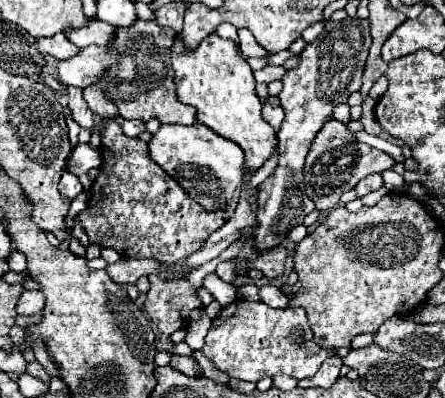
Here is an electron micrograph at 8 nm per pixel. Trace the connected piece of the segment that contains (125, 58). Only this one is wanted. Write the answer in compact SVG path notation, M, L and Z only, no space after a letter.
M135 22L127 30L119 30L113 48L121 54L119 66L113 66L107 72L107 78L97 86L107 94L107 98L117 106L119 116L125 120L149 122L157 118L161 124L195 124L195 108L177 100L173 66L171 66L171 46L175 42L175 32L157 22Z

